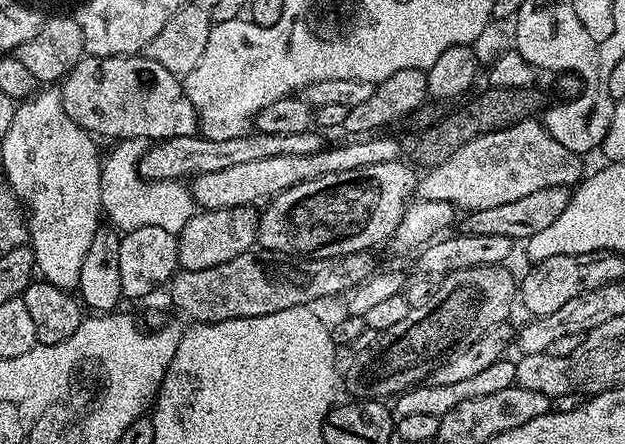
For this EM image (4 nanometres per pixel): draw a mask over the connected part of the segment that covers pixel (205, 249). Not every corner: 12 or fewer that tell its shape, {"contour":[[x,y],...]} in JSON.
{"contour":[[250,206],[195,211],[179,265],[208,270],[258,244]]}

